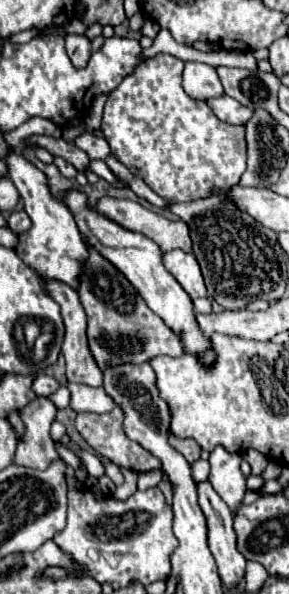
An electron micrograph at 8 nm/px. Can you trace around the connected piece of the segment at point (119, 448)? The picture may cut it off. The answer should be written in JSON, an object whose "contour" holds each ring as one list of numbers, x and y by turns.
{"contour":[[116,405,110,413,104,415,94,415,94,413,80,413,76,417,76,429,78,433,86,439,86,443,98,453,104,455,106,459,110,459,112,463,116,463,122,469,132,469,136,473,140,471,152,471,152,469,160,469,160,459,156,459,150,451,146,451,144,447,140,447,138,443,134,443,132,439,128,439,124,435,122,429,124,423,124,411,120,411,120,406]]}

